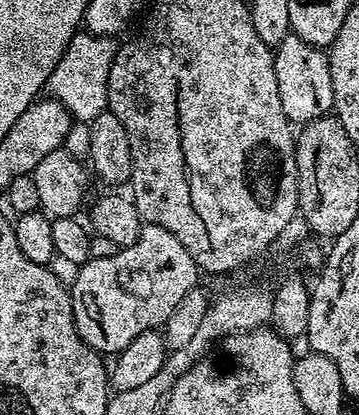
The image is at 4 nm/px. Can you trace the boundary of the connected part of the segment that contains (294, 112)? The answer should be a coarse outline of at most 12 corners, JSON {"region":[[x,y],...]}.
{"region":[[295,35],[274,49],[282,111],[333,112],[328,54]]}

